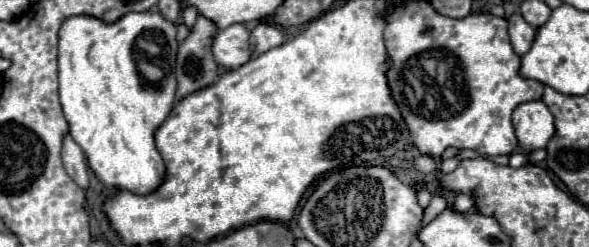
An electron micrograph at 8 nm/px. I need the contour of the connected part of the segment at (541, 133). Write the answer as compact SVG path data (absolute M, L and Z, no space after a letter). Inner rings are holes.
M529 101L517 105L517 109L513 111L513 125L519 145L525 151L547 147L549 139L555 135L553 115L543 101Z

